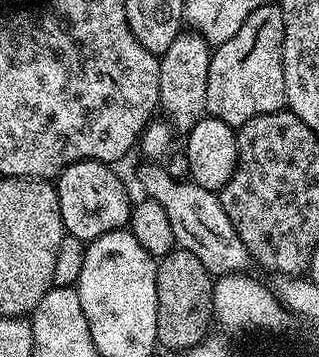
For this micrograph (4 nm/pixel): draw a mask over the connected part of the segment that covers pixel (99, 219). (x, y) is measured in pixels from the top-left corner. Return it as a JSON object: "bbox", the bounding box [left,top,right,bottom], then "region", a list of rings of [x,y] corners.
{"bbox":[54,160,133,244],"region":[[[82,160],[70,164],[54,182],[62,224],[71,237],[87,244],[106,232],[125,229],[132,216],[133,203],[128,202],[128,190],[113,167],[98,160]]]}

